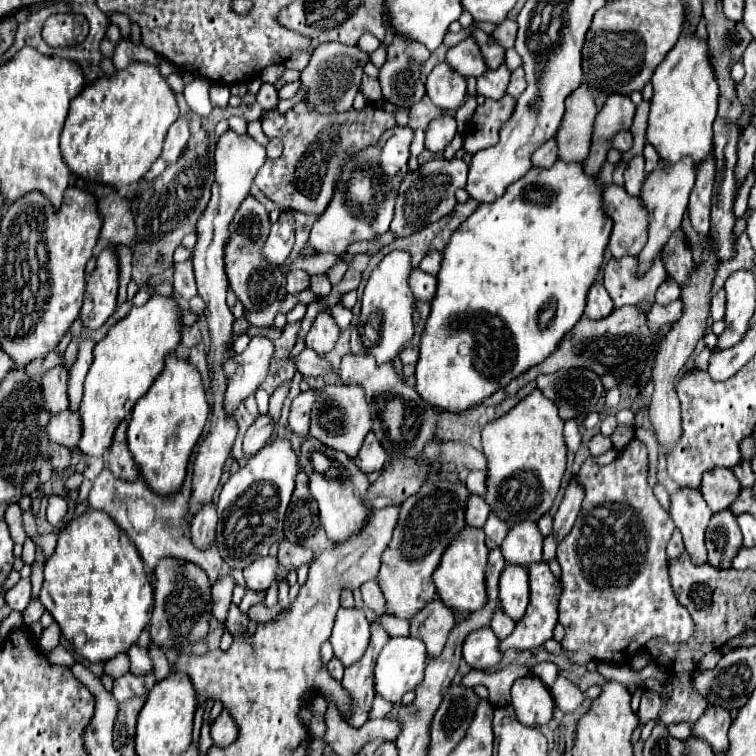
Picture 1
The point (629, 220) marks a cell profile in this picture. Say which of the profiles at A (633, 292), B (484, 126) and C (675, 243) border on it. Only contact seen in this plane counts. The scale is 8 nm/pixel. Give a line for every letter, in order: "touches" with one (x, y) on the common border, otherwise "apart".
A: touches (624, 257)
B: apart
C: apart

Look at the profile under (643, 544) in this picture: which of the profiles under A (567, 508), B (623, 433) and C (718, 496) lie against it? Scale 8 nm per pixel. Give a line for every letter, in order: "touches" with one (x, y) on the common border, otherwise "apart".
A: touches (579, 510)
B: touches (627, 444)
C: apart

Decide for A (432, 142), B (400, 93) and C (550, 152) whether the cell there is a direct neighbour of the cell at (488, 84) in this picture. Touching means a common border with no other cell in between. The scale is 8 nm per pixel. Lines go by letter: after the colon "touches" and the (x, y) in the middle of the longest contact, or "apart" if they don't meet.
A: apart
B: apart
C: apart

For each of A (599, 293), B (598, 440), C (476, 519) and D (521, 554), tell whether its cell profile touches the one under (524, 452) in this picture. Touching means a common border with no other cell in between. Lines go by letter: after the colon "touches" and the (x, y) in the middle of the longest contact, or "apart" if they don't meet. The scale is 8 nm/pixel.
A: apart
B: apart
C: touches (487, 504)
D: touches (523, 521)

